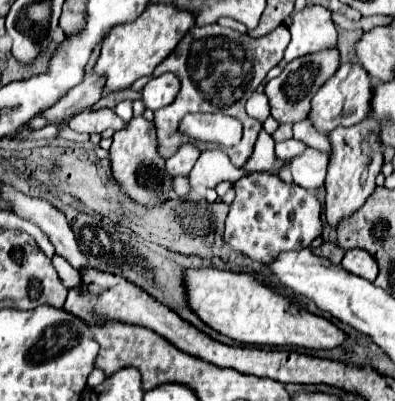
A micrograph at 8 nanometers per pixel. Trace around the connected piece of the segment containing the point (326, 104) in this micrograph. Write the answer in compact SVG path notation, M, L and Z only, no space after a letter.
M341 64L339 70L319 88L311 102L311 124L321 132L331 132L337 126L353 126L371 114L373 82L361 64Z

